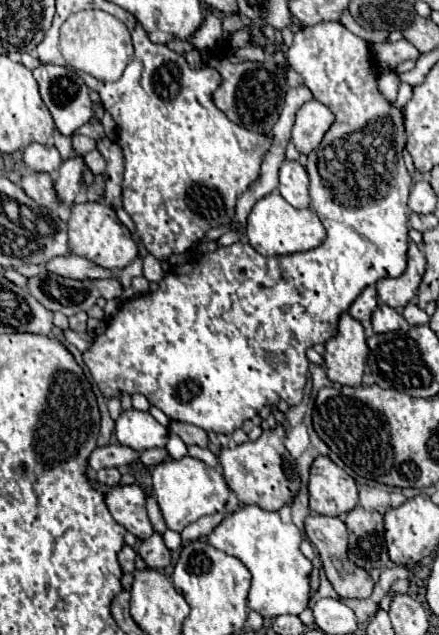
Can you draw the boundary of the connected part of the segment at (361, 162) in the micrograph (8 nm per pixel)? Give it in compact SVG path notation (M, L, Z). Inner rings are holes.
M328 21L320 23L314 27L308 27L300 33L294 35L292 45L288 47L288 63L290 67L302 75L304 85L312 91L314 99L324 103L332 113L334 113L334 123L326 131L322 143L308 153L308 177L310 177L310 197L312 197L312 209L318 213L324 229L326 229L326 239L304 253L292 253L292 255L282 255L282 257L264 257L252 245L248 243L234 243L228 247L218 247L214 253L204 253L198 255L196 259L184 263L182 267L172 269L166 273L166 277L160 281L158 291L146 293L142 297L128 299L120 305L118 313L106 323L106 329L94 337L92 345L88 351L84 351L84 363L90 369L90 375L98 389L102 391L104 397L116 397L120 399L124 393L134 395L140 393L144 395L154 407L162 409L172 421L182 421L182 423L192 423L196 427L202 427L204 431L216 431L224 435L232 435L232 431L240 429L246 419L252 419L258 415L264 407L276 405L280 399L284 399L288 405L298 405L302 401L302 391L306 385L306 373L308 373L308 357L306 349L328 341L332 335L336 335L336 325L338 317L354 303L354 299L362 293L366 285L376 283L382 277L400 277L406 269L406 249L408 249L408 191L412 185L412 177L404 167L402 151L406 147L406 137L404 137L404 115L402 109L394 107L378 89L378 69L370 51L370 43L364 41L362 37L350 33L344 25Z

